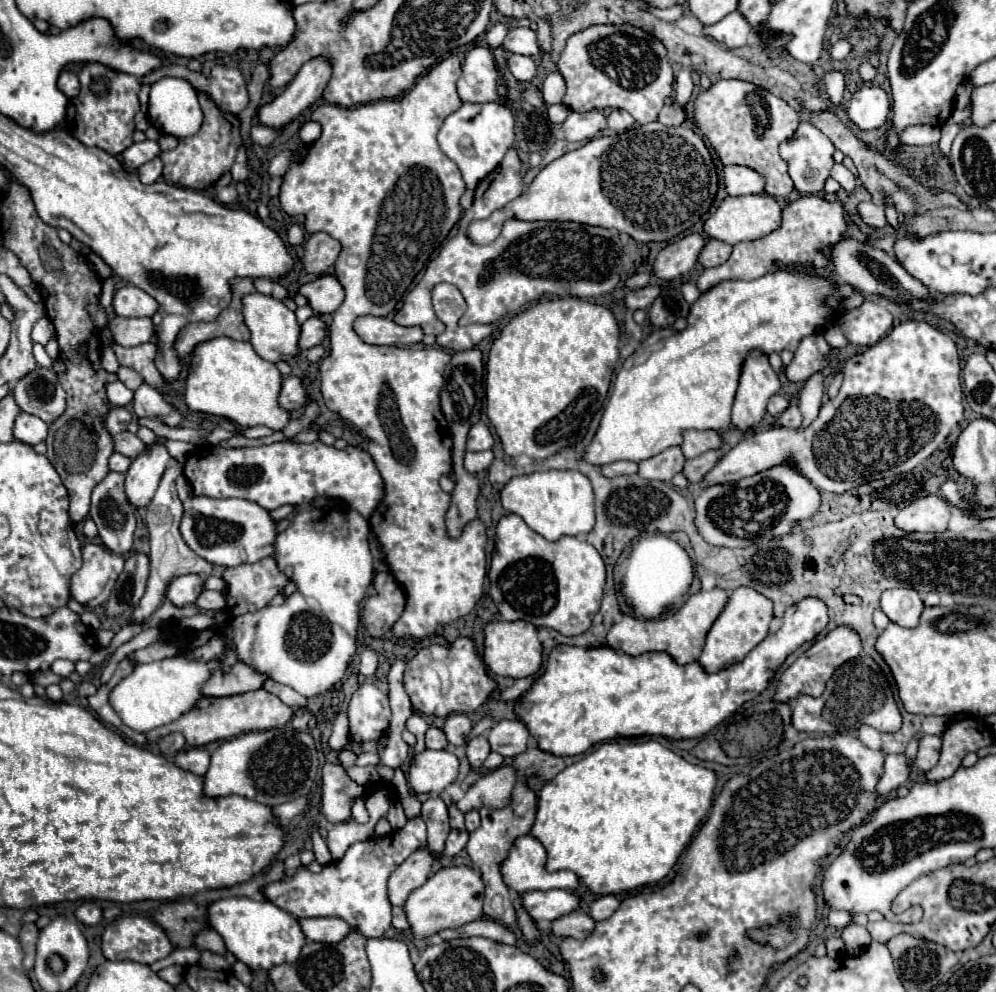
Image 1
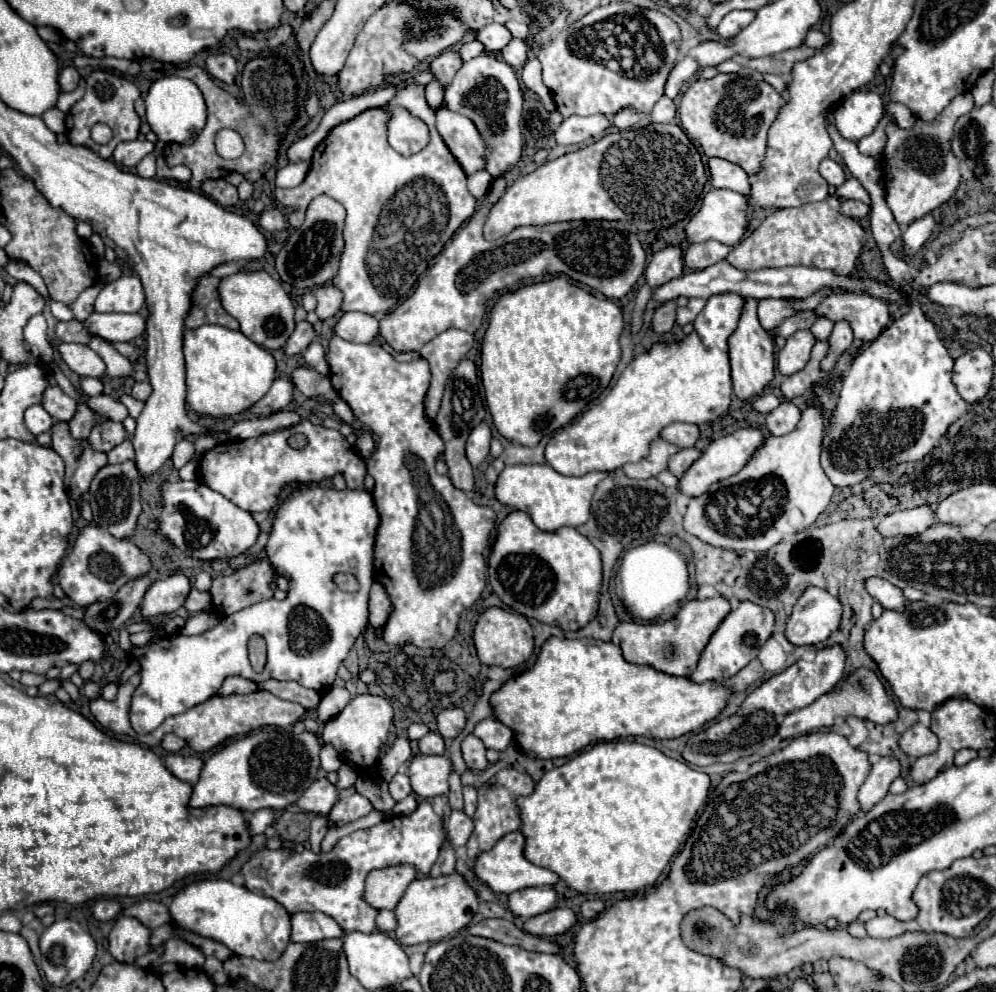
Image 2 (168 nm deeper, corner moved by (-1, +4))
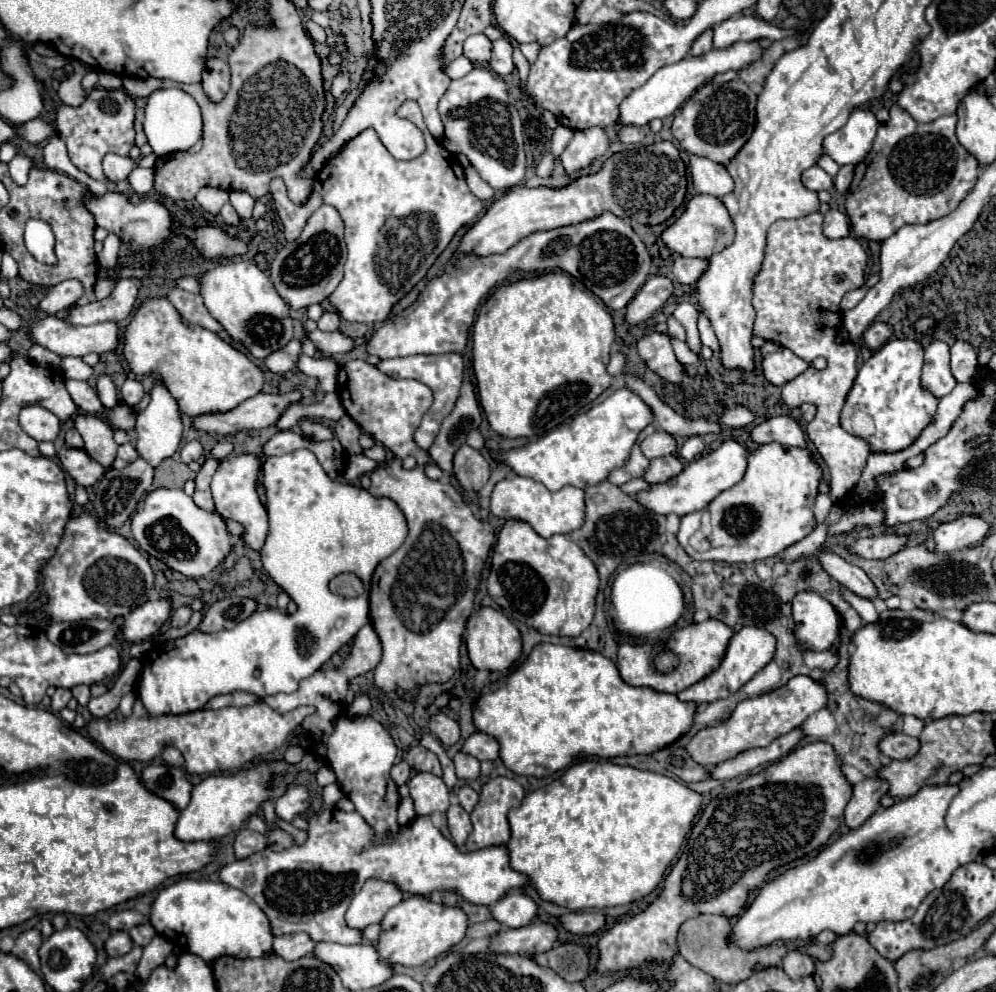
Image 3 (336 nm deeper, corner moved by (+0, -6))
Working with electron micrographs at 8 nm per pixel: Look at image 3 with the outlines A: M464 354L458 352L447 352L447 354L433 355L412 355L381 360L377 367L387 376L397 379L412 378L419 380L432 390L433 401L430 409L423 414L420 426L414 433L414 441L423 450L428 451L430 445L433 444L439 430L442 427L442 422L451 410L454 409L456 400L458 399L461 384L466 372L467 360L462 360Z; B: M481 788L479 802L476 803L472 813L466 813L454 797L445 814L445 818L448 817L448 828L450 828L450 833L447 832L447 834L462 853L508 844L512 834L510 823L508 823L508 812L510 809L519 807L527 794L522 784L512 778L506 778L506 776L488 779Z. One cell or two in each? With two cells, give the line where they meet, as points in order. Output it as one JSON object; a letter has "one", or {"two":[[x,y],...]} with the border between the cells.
{"A":"one","B":{"two":[[469,813],[472,829],[465,839],[465,850]]}}

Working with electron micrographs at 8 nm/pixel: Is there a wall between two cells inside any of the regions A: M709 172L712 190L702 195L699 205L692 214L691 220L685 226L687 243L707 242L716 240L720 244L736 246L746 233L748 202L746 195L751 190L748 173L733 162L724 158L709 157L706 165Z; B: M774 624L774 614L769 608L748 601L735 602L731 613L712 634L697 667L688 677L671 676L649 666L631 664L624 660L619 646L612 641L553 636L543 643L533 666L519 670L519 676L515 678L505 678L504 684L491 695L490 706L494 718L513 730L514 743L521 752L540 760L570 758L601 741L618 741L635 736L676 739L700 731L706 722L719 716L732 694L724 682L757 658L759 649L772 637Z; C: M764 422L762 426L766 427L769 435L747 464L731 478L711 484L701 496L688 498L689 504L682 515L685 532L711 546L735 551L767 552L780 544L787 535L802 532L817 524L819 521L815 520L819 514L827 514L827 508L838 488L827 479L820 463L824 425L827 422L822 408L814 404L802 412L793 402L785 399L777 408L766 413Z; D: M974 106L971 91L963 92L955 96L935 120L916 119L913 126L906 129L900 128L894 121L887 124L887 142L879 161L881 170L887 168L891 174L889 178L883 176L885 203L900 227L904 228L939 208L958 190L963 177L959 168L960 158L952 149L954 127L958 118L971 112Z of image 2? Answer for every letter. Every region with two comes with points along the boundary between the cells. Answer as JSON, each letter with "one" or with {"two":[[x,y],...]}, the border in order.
{"A":{"two":[[713,189],[733,189],[745,195]]},"B":{"two":[[687,677],[697,683],[702,681],[723,683]]},"C":{"two":[[802,412],[796,425],[790,431],[778,436],[769,435]]},"D":"one"}

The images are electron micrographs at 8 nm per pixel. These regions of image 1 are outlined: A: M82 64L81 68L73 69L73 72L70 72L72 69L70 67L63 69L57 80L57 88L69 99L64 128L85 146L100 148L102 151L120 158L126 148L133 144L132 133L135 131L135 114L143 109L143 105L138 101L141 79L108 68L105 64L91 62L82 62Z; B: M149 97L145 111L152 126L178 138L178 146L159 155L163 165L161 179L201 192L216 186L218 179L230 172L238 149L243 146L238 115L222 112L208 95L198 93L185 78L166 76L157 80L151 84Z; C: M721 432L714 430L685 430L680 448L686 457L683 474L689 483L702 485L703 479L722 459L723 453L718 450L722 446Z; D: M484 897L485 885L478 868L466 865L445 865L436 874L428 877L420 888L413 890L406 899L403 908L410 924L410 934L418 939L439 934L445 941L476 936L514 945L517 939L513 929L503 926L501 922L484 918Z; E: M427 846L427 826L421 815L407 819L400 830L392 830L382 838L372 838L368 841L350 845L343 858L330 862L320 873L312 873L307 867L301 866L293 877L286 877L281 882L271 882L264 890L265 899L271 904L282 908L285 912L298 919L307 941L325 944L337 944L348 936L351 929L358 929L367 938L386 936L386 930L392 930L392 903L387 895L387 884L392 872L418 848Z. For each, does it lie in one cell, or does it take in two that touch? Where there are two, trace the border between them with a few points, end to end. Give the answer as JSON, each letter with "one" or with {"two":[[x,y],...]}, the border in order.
{"A":{"two":[[76,70],[79,91],[76,96],[69,99]]},"B":{"two":[[198,93],[198,103],[202,112],[201,123],[194,133],[178,139]]},"C":{"two":[[717,449],[708,449],[686,459]]},"D":{"two":[[483,918],[468,921],[458,927],[444,928],[436,933]]},"E":{"two":[[299,921],[305,917],[337,916],[343,919],[351,928]]}}

